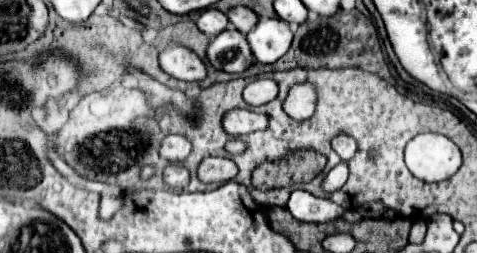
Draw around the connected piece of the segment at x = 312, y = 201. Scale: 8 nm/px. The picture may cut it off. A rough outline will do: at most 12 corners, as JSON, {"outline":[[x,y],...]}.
{"outline":[[304,190],[291,193],[287,209],[294,218],[318,224],[350,211]]}

